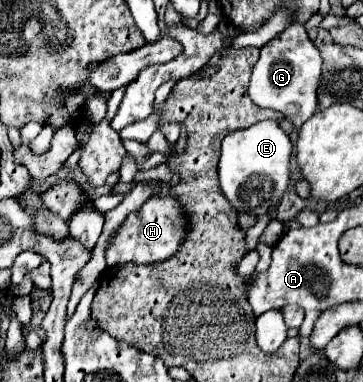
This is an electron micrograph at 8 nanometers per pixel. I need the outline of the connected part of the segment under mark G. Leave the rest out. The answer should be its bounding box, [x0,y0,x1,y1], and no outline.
[249,25,321,129]

